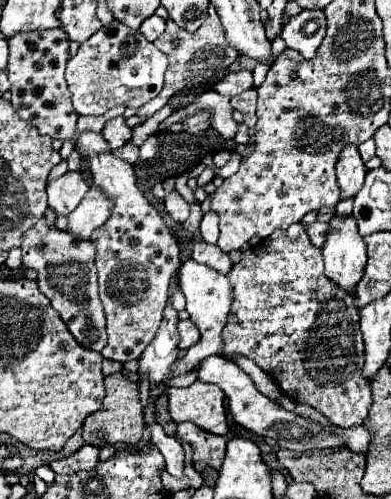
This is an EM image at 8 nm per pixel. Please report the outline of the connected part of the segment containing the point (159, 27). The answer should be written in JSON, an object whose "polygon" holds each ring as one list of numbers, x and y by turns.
{"polygon":[[149,16,143,24,141,24,141,28,139,28,139,32,147,38,147,40,155,40,155,38,159,38,161,34,163,34,163,30,165,30,165,20,163,18,159,18,159,16]]}

